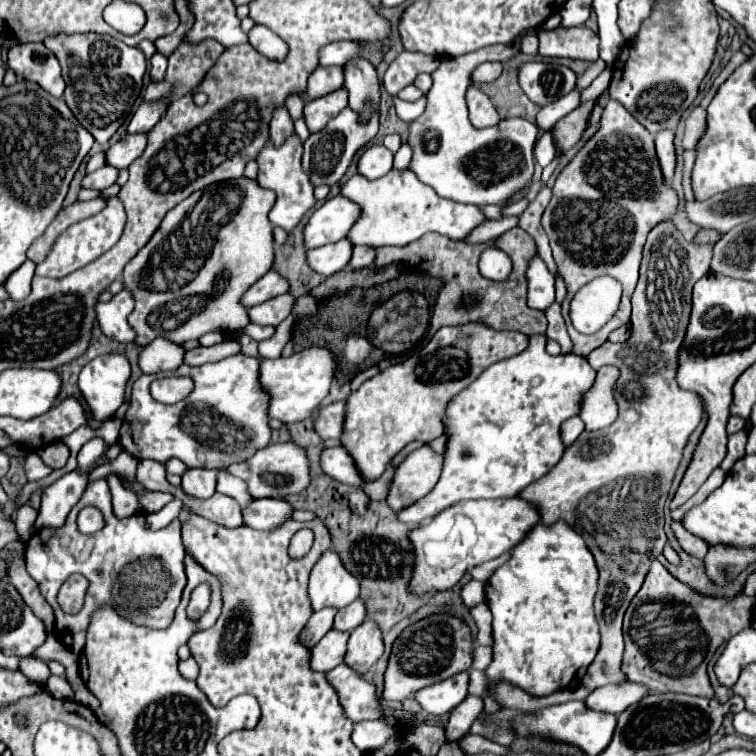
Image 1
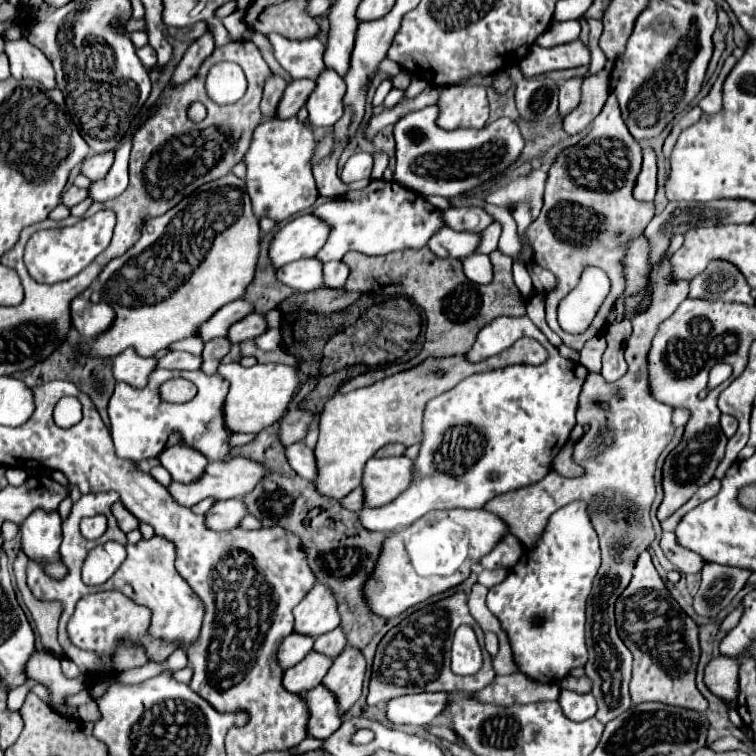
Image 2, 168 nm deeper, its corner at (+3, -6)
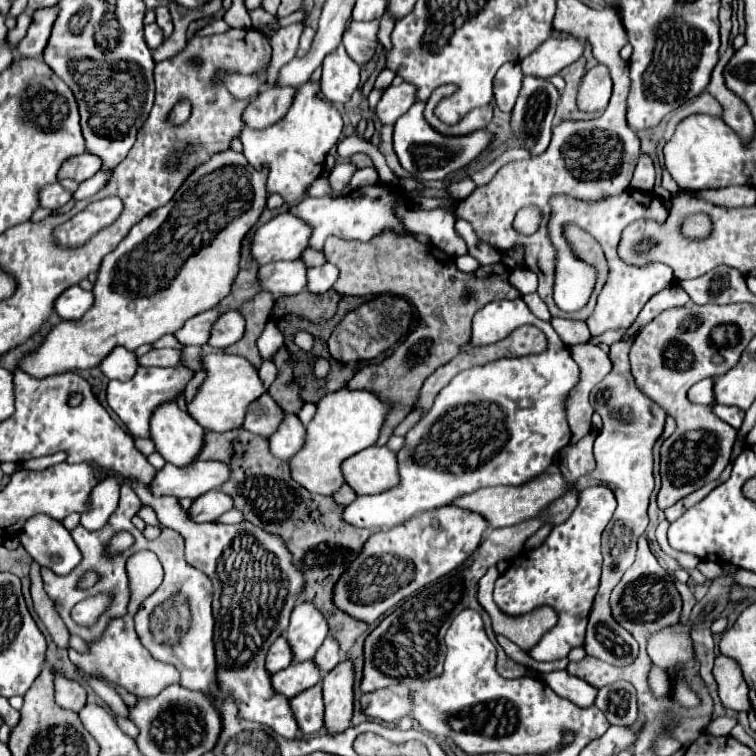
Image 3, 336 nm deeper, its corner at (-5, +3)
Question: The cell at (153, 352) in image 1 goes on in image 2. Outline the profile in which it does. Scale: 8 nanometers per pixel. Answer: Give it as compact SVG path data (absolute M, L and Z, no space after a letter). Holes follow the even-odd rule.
M126 349L124 353L112 359L112 375L116 381L124 381L136 389L146 385L148 375L156 369L154 357L140 357L134 349Z

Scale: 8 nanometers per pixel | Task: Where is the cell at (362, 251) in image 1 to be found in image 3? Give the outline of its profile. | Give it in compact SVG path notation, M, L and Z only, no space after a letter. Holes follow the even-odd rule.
M330 262L308 270L308 290L314 294L328 292L336 280L338 280L338 270Z

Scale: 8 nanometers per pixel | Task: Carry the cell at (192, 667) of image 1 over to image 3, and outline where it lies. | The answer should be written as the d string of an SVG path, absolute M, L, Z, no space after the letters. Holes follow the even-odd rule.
M126 614L124 618L111 620L100 640L87 644L90 650L84 654L70 648L70 660L86 674L92 674L98 670L110 676L116 684L124 686L134 696L156 696L166 686L180 680L180 672L172 664L158 662L148 654L148 650L144 650L144 646L140 644L134 632L134 620L130 614Z

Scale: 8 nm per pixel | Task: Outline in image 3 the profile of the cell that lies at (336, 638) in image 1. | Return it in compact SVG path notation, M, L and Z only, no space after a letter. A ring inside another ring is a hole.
M304 660L302 664L290 664L290 668L284 668L276 674L272 674L272 686L276 692L292 698L306 688L312 688L322 680L322 672L316 668L314 660Z

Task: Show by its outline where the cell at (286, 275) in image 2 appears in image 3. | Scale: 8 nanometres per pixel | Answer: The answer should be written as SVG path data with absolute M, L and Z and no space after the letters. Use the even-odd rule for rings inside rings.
M302 260L276 262L260 266L260 280L266 292L272 292L276 298L282 294L298 294L306 290L308 284L308 264Z

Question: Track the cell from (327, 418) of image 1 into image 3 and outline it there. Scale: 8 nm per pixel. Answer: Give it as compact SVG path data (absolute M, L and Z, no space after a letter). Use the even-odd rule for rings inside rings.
M262 394L256 402L250 404L242 428L260 436L272 436L280 420L284 420L284 412L278 406L278 402L274 402L270 394Z

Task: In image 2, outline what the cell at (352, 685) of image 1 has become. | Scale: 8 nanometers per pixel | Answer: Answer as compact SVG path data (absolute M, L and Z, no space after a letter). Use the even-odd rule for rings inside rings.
M324 685L310 689L302 695L302 701L308 709L308 735L314 739L330 737L342 723L342 715L336 709L336 699Z

